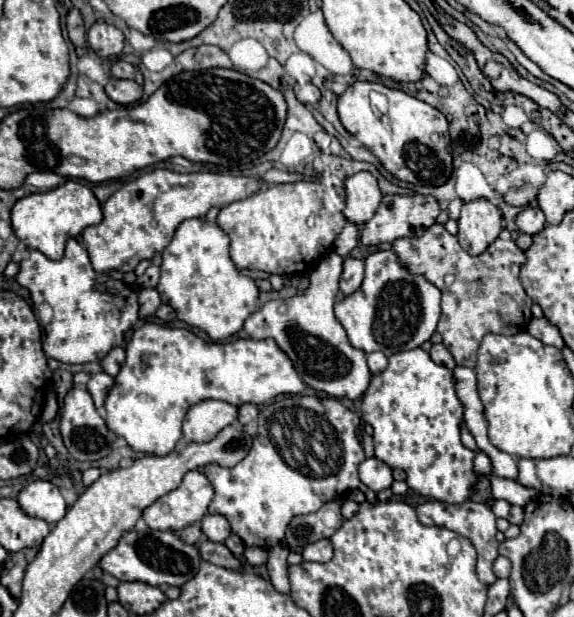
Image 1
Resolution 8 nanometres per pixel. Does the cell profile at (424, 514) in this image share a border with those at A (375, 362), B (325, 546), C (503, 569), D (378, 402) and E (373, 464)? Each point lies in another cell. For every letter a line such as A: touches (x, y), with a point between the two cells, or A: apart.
A: apart
B: apart
C: touches (492, 567)
D: touches (446, 502)
E: apart

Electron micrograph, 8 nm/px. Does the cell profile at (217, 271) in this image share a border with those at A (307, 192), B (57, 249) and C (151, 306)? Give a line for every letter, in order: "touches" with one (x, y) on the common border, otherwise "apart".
A: touches (229, 245)
B: apart
C: touches (159, 295)

